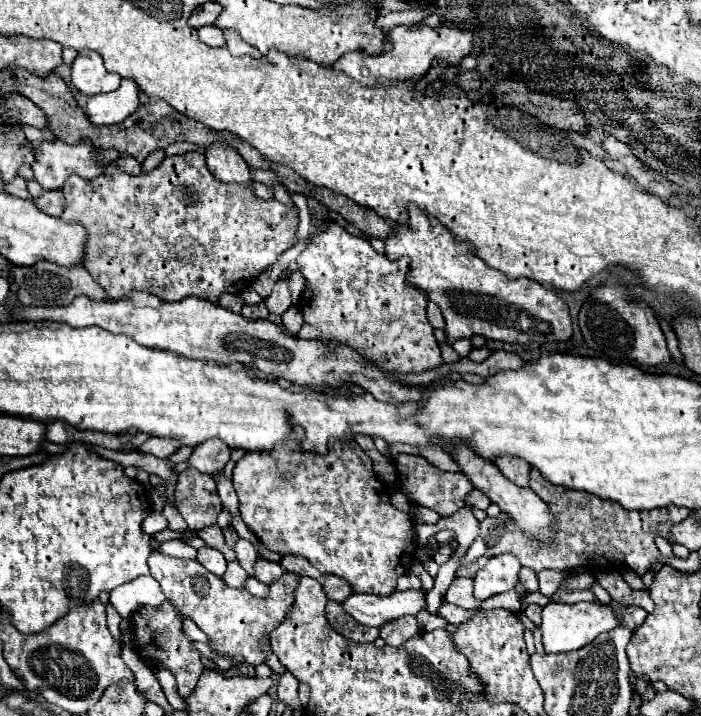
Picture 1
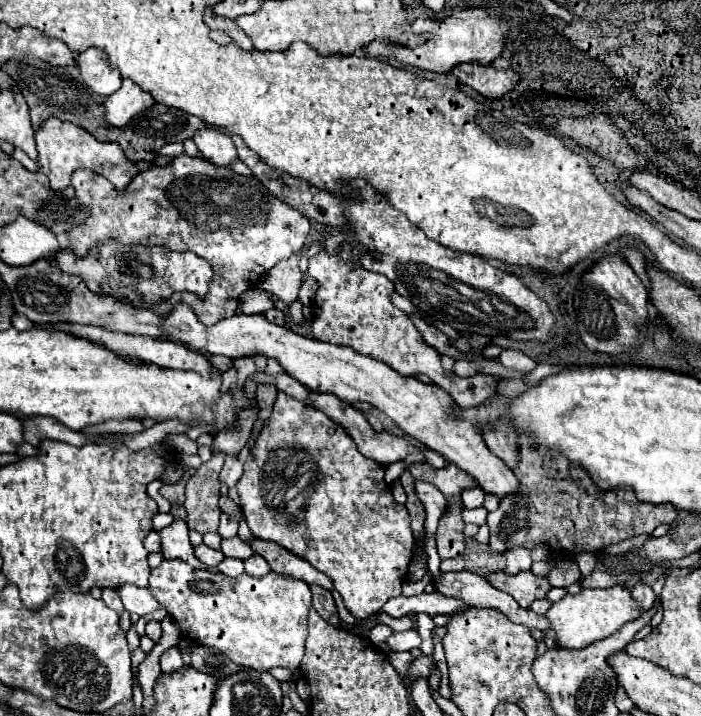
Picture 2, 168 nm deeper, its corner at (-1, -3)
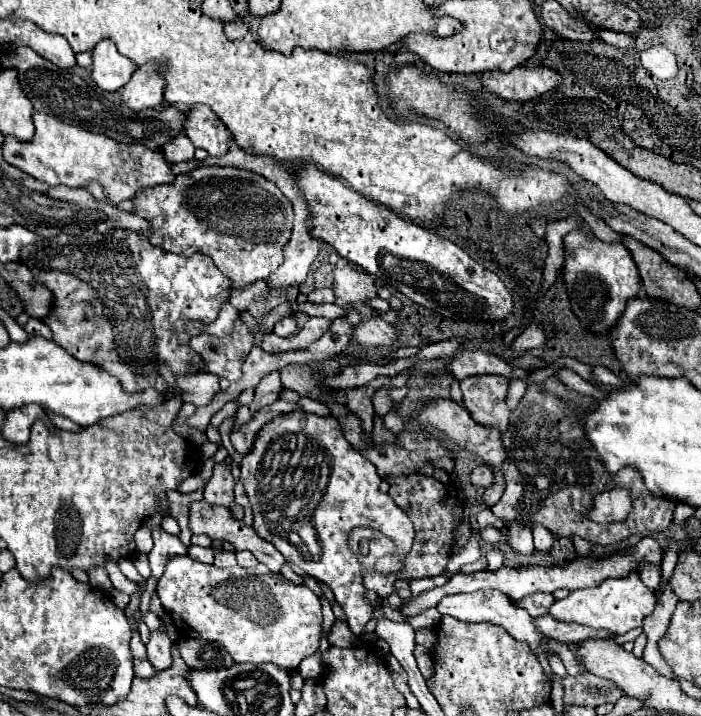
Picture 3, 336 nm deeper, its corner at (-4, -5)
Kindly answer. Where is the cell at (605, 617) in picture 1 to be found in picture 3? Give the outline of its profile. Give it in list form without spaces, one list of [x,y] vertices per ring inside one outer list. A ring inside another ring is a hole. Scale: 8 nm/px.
[[[628,573],[628,577],[616,577],[602,581],[598,587],[576,589],[566,599],[554,601],[550,607],[550,615],[558,621],[566,623],[580,623],[594,629],[608,629],[616,635],[622,635],[634,627],[642,627],[642,619],[650,615],[656,607],[656,595],[650,591],[638,573]]]

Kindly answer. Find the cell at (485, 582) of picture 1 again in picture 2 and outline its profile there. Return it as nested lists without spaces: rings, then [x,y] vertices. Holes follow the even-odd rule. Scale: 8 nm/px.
[[[517,547],[517,549],[505,553],[505,567],[501,569],[501,573],[517,575],[517,573],[529,571],[529,569],[531,569],[531,557],[529,557],[527,549]]]

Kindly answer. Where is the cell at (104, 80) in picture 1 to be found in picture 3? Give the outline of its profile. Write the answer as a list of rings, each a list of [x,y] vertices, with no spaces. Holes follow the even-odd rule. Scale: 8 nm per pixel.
[[[102,39],[92,49],[94,65],[92,65],[92,79],[96,85],[104,91],[118,91],[122,89],[132,73],[136,71],[136,63],[132,63],[128,57],[120,55],[116,49],[116,43],[110,39]]]

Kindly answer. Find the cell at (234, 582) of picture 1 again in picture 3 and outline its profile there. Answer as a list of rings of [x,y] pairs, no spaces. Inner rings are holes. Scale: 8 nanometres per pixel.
[[[218,551],[216,559],[214,559],[216,567],[234,567],[236,565],[236,557],[232,551]]]

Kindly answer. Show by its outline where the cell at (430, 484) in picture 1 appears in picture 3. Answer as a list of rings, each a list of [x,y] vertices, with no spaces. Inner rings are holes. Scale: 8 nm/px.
[[[478,465],[478,467],[474,467],[474,471],[472,471],[472,485],[474,487],[490,487],[492,483],[494,483],[494,473],[492,473],[492,469],[488,469],[488,465]]]

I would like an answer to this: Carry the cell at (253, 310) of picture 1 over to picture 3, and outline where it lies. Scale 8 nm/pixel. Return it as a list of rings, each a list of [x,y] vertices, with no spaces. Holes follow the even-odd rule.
[[[286,317],[282,321],[278,321],[274,325],[274,333],[280,335],[280,337],[290,337],[296,333],[296,319],[294,317]]]

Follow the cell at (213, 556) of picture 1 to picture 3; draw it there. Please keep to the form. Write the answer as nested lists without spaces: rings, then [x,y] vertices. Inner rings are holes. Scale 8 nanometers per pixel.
[[[190,545],[188,547],[188,555],[200,563],[212,563],[214,561],[214,551],[210,547],[198,547],[198,545]]]

